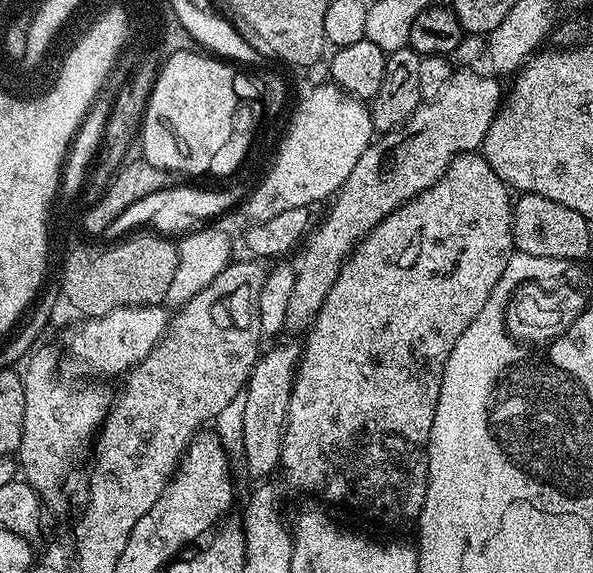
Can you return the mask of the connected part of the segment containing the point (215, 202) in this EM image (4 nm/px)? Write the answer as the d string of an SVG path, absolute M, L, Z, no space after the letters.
M246 168L236 170L229 182L228 186L220 190L204 190L174 184L162 191L148 194L147 197L124 210L123 214L108 226L103 237L108 240L118 240L142 227L153 228L157 233L166 236L178 236L193 231L202 223L211 221L208 219L228 211L236 202L243 203L253 191L254 177L252 178Z

